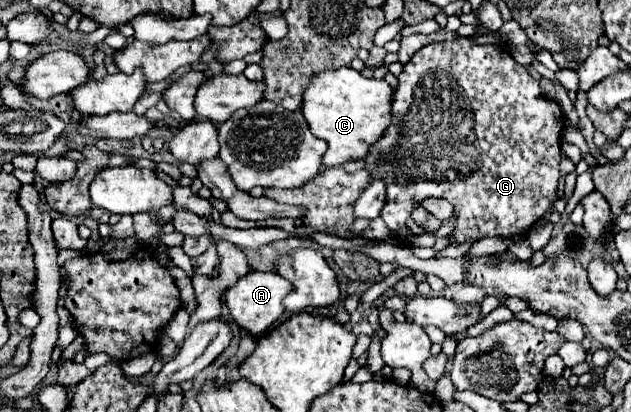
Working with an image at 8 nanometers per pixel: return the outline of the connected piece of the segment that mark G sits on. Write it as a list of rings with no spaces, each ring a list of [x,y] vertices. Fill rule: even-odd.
[[[469,37],[431,43],[409,59],[397,79],[393,123],[371,147],[365,163],[373,179],[387,181],[387,205],[381,211],[381,219],[395,229],[401,239],[411,235],[405,227],[405,219],[425,197],[441,197],[455,207],[457,229],[451,235],[455,245],[481,237],[515,237],[545,217],[555,199],[561,175],[559,139],[565,129],[565,115],[553,99],[541,93],[539,81],[533,79],[507,49],[479,45]],[[395,117],[401,135],[395,135]],[[405,125],[411,135],[403,135]]]

